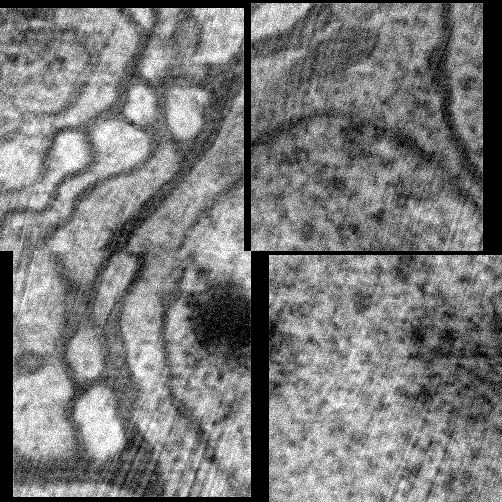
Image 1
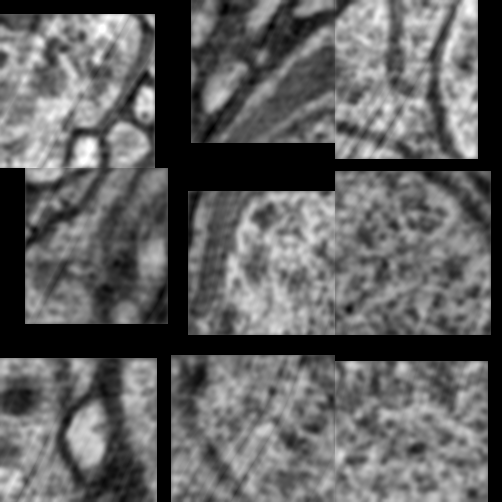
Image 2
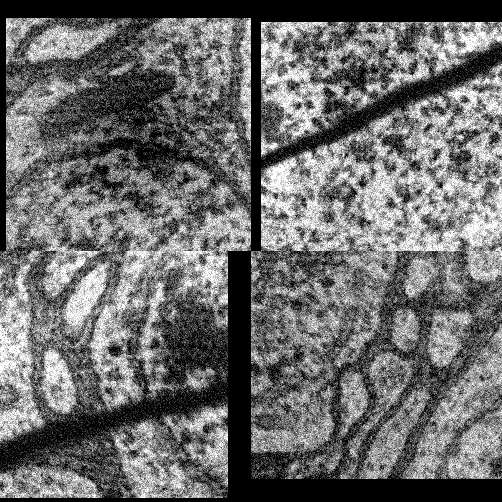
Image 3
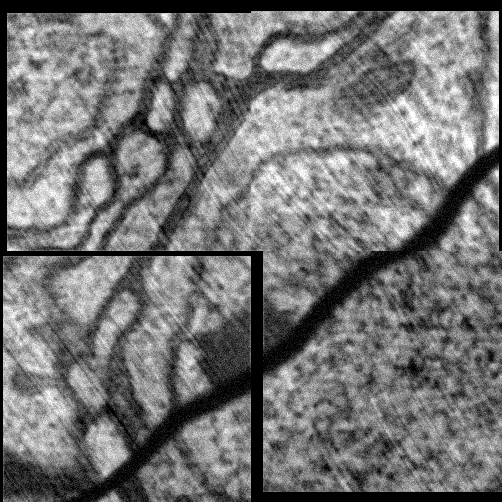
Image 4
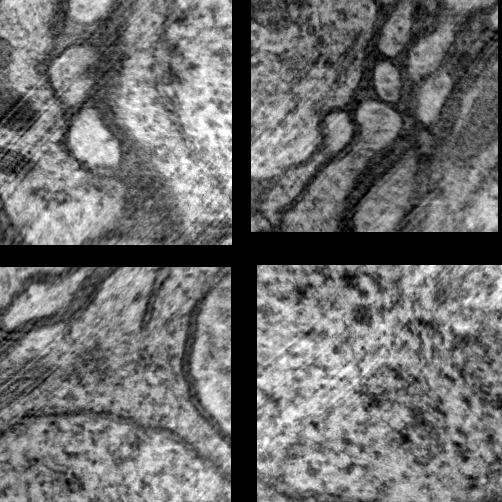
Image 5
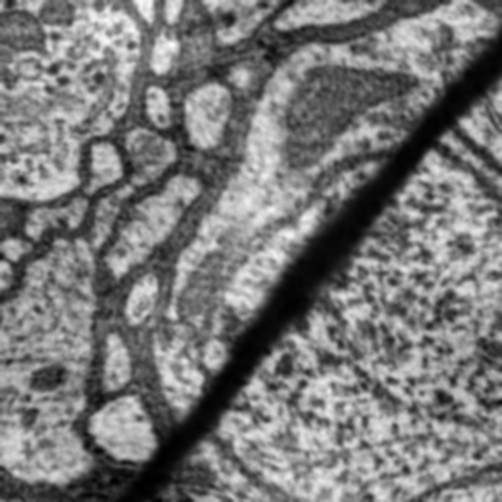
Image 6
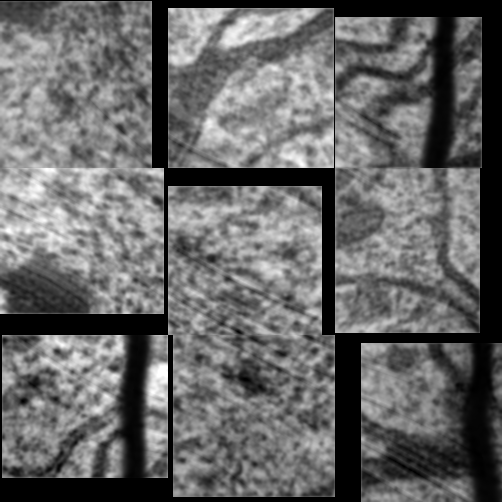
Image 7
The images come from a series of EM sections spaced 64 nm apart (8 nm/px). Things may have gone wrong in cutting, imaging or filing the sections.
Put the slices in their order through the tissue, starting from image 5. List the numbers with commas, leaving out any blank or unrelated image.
5, 2, 6, 3, 1, 4, 7

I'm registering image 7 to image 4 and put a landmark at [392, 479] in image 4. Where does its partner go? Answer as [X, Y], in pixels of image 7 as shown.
[235, 479]

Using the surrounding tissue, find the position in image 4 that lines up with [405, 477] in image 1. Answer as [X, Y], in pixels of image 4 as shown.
[381, 453]

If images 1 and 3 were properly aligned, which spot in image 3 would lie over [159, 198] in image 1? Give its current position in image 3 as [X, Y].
[417, 431]

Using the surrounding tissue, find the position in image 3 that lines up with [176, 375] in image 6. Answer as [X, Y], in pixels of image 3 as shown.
[119, 382]

